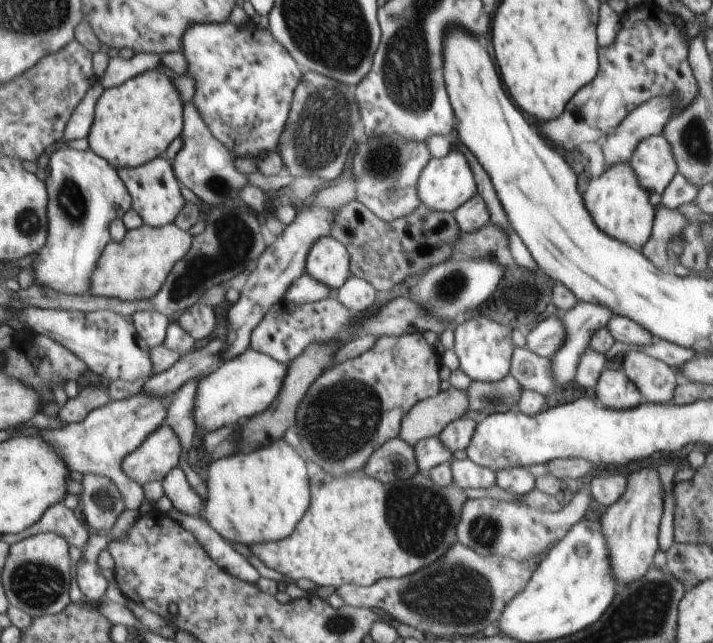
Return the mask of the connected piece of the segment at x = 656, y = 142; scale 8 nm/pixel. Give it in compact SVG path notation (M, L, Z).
M653 135L642 140L631 157L631 170L650 194L662 192L677 174L677 165L668 140Z

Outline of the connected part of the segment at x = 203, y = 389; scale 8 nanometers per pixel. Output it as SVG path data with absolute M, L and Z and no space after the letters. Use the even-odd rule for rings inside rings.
M248 347L238 356L220 363L197 384L193 419L201 438L228 424L244 422L268 408L280 392L287 364Z

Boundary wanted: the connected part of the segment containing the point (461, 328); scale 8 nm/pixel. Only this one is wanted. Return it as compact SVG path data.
M476 313L465 318L462 324L456 324L453 330L453 350L459 358L459 368L472 381L491 383L502 380L511 369L511 358L515 349L511 339L513 329L514 324L507 326Z

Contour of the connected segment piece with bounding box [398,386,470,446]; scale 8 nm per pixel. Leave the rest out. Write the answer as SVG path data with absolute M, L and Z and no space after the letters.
M448 387L433 397L416 403L401 420L399 436L414 446L423 438L438 437L452 422L469 411L469 394L465 390Z

